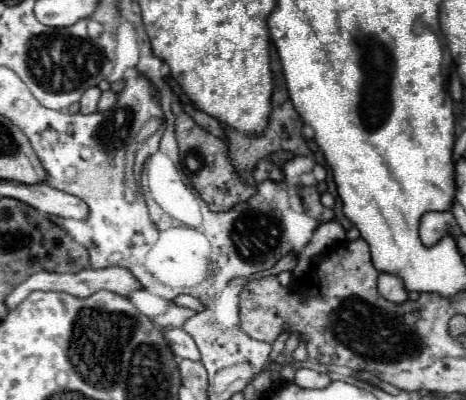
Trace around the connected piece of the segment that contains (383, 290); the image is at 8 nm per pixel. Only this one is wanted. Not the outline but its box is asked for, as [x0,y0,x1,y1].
[377,273,407,305]

